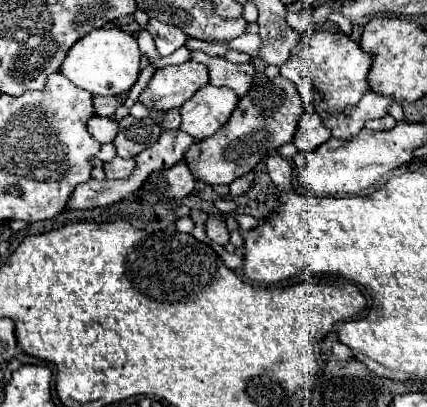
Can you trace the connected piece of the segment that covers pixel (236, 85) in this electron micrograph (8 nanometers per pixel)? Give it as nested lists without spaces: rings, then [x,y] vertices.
[[[201,50],[191,52],[189,60],[207,66],[209,84],[213,86],[227,86],[233,92],[237,92],[237,96],[245,96],[245,92],[251,88],[255,74],[253,64],[231,64],[219,56],[209,56]]]

